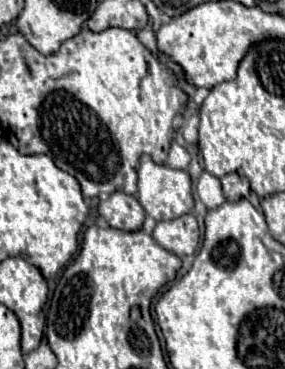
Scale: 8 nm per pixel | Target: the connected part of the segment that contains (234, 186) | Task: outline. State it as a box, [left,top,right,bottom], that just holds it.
[222,172,252,201]

